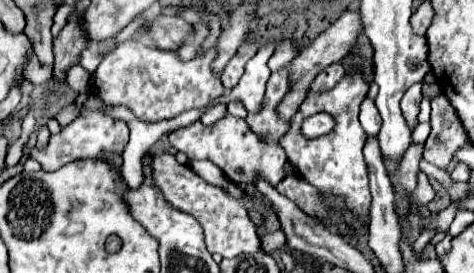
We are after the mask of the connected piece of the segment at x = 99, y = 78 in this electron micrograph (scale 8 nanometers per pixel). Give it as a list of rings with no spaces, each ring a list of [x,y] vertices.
[[[124,42],[118,46],[118,50],[108,54],[97,67],[94,72],[94,88],[92,90],[98,98],[102,98],[110,106],[118,106],[118,104],[128,106],[140,120],[150,120],[150,122],[168,120],[168,118],[182,114],[184,110],[202,108],[222,94],[224,88],[222,88],[220,76],[214,78],[214,74],[210,74],[212,60],[214,60],[214,48],[208,50],[202,58],[192,58],[190,62],[180,62],[176,52],[152,50],[140,42]]]

